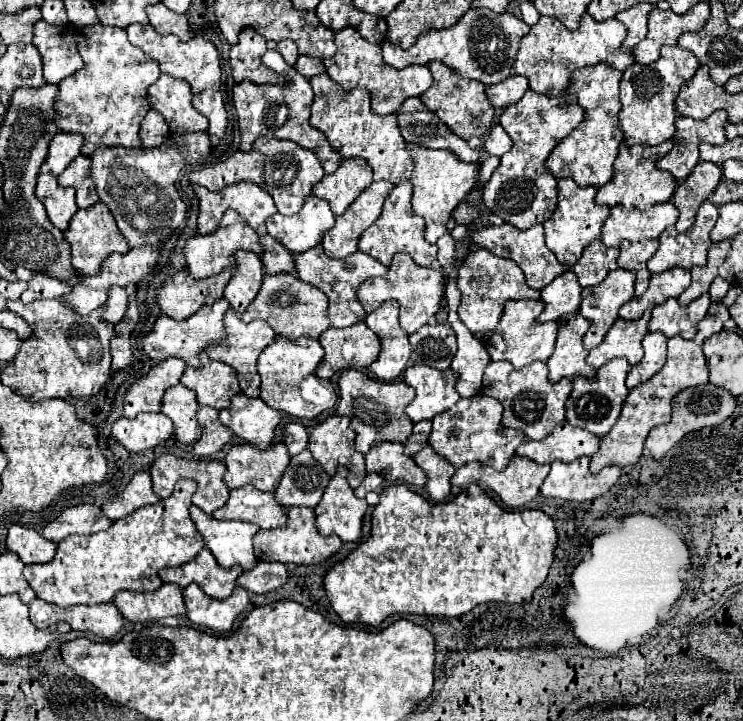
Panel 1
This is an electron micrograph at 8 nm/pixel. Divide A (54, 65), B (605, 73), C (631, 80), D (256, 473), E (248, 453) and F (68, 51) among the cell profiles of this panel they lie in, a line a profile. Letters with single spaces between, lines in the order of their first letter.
A F
B
C
D E

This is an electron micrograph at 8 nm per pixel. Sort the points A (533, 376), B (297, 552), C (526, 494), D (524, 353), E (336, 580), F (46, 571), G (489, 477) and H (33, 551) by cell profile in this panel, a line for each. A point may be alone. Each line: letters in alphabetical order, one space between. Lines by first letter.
A
B
C G
D
E
F
H

